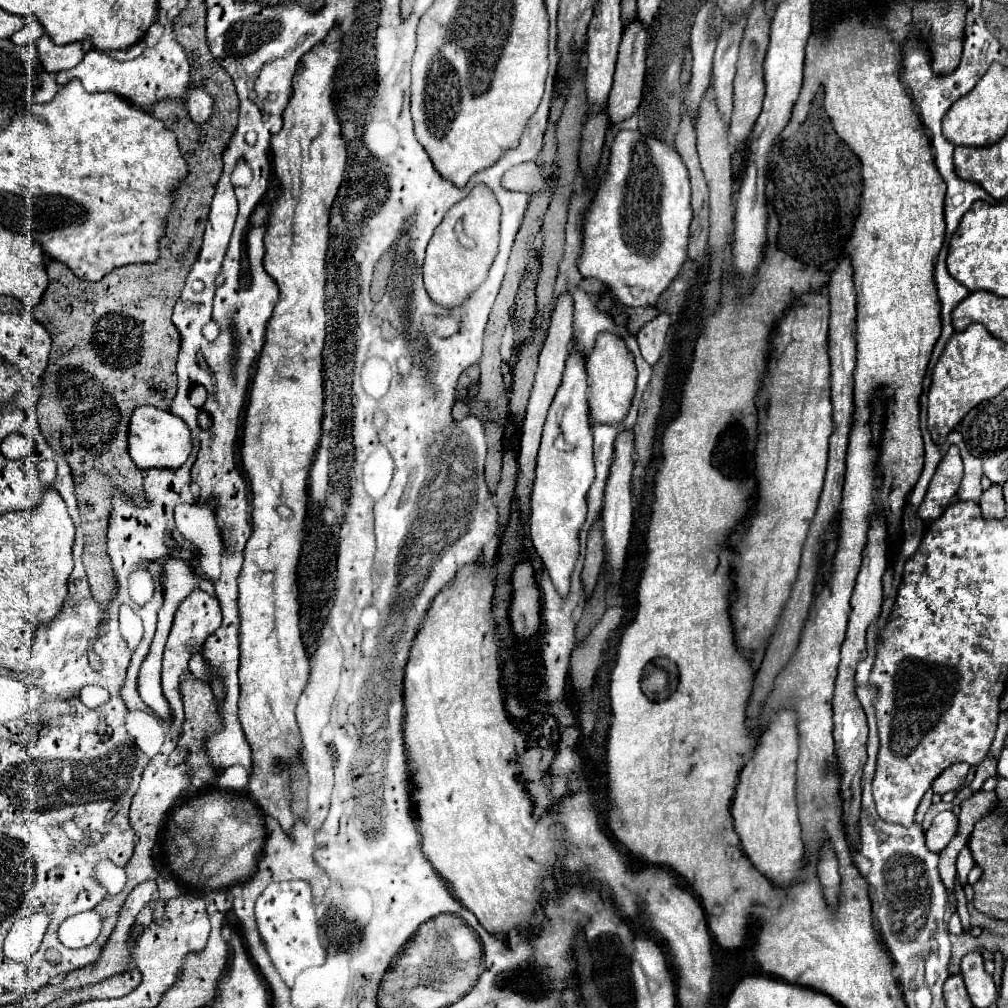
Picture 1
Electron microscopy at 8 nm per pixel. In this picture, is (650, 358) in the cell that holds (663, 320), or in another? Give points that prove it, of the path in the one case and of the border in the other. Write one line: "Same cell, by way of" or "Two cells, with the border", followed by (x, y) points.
Same cell, by way of (654, 354)

